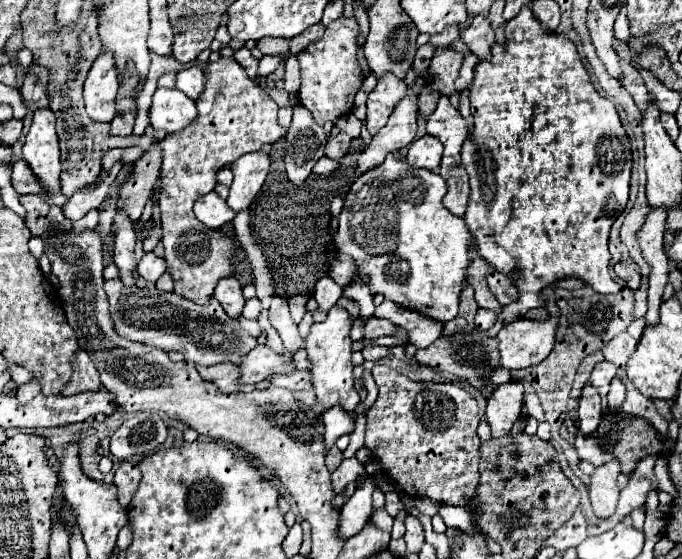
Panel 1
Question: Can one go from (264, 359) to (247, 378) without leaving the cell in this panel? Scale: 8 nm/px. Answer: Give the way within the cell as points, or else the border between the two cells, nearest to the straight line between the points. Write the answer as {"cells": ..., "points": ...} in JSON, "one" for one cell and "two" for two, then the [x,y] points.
{"cells":"one","points":[[252,366]]}

